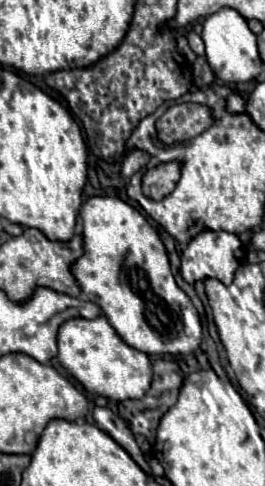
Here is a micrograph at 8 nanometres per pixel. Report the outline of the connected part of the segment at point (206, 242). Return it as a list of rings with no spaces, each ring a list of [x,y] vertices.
[[[204,230],[196,238],[190,240],[190,244],[182,252],[180,260],[182,260],[180,272],[182,272],[182,278],[188,284],[194,284],[194,282],[206,280],[206,278],[216,278],[216,280],[220,280],[222,284],[228,286],[234,278],[236,268],[244,260],[244,246],[242,246],[240,238],[236,234],[230,234],[230,232],[224,232],[224,230],[218,230],[218,232]]]

